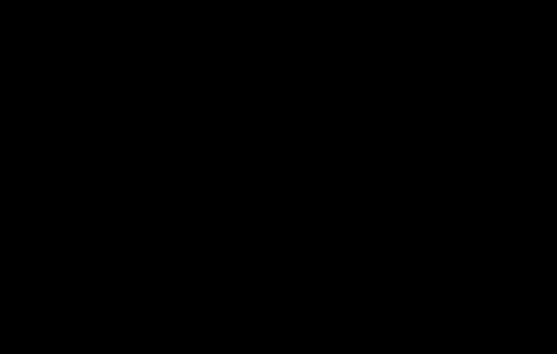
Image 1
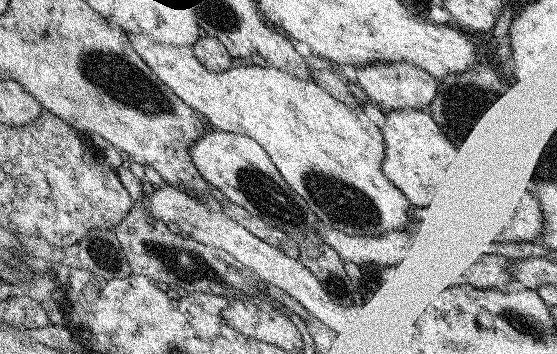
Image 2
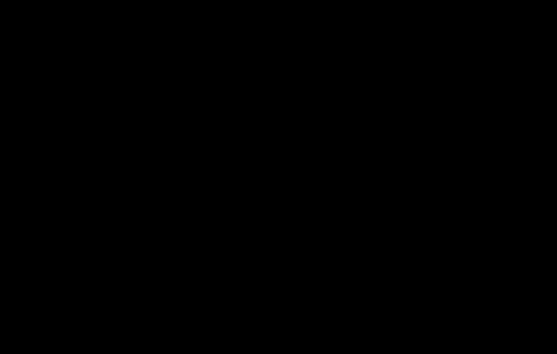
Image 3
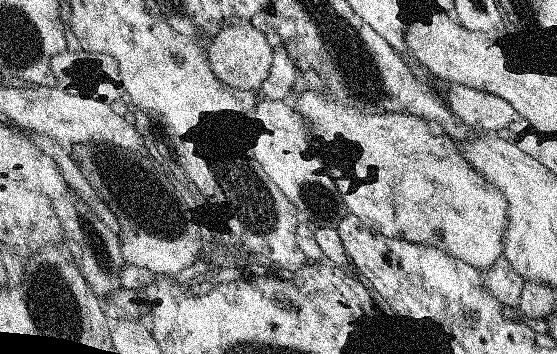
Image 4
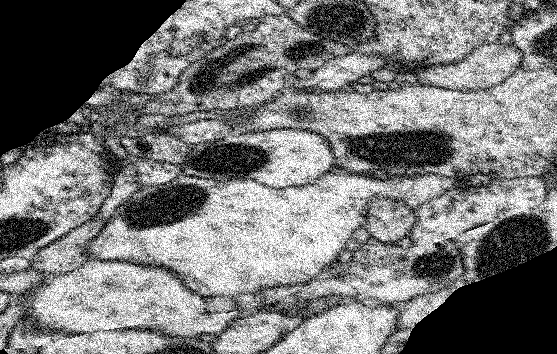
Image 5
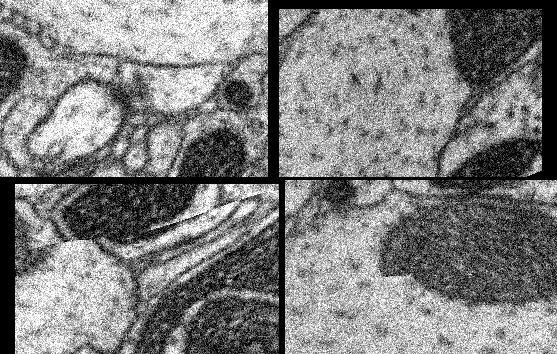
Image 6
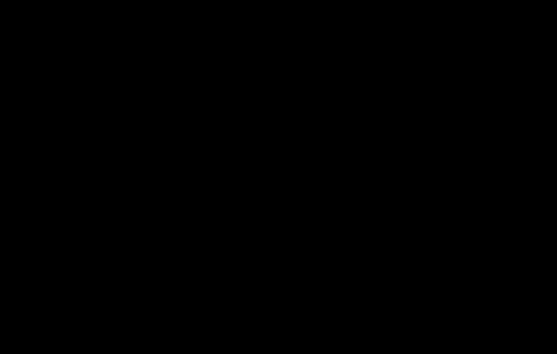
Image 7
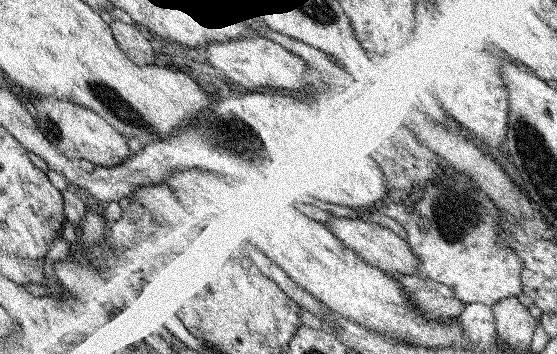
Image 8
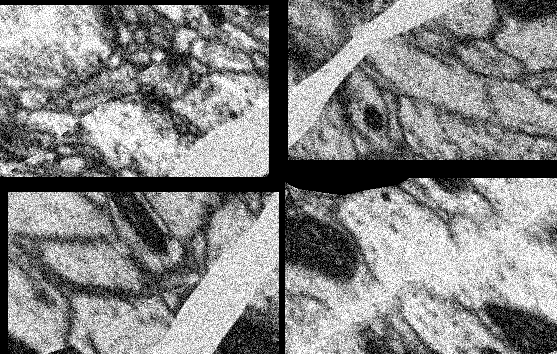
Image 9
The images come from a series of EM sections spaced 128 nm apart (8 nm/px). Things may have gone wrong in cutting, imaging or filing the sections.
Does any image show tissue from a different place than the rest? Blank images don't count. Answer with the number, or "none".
6

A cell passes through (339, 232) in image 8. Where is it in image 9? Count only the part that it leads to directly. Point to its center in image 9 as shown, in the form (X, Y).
(485, 58)

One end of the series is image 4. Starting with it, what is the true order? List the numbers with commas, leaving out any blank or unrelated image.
4, 5, 2, 9, 8

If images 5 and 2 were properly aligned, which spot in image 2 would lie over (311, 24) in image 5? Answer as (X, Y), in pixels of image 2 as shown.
(131, 256)

